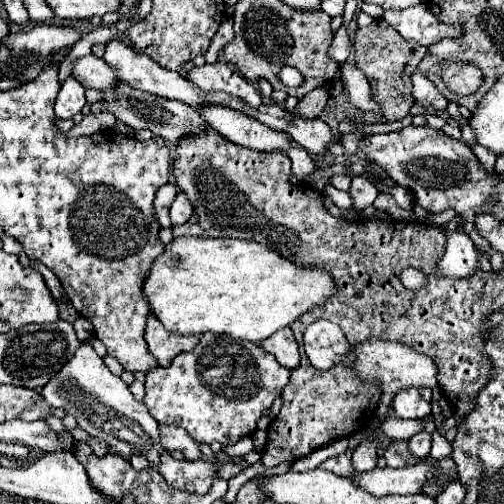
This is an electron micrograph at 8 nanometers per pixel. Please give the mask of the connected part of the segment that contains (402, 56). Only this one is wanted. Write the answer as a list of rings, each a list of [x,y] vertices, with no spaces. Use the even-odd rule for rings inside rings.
[[[376,19],[368,27],[360,27],[356,31],[354,63],[376,89],[372,101],[378,103],[386,121],[400,121],[410,113],[410,107],[414,105],[410,77],[422,61],[422,53],[426,53],[426,49],[420,43],[404,39],[400,33],[396,33],[396,29],[392,29],[382,19]]]

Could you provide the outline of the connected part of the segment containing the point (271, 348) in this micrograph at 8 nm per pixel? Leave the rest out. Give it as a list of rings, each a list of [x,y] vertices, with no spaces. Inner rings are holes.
[[[280,329],[280,333],[274,333],[272,337],[264,339],[260,343],[266,353],[272,353],[280,365],[286,369],[294,369],[300,365],[300,355],[298,355],[298,343],[292,335],[292,329]]]

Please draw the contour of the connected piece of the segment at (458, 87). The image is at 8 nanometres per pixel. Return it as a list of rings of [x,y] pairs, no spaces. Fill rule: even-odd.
[[[448,61],[440,65],[440,77],[446,83],[446,87],[464,97],[474,93],[482,85],[482,73],[476,65],[464,63],[464,61]]]

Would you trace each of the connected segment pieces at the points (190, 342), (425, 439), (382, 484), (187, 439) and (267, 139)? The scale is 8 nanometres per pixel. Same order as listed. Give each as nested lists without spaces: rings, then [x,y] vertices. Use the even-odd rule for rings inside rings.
[[[154,315],[148,317],[144,337],[150,353],[156,357],[160,367],[168,367],[176,355],[180,355],[182,351],[192,351],[198,343],[198,335],[180,335],[166,331]]]
[[[428,431],[416,433],[416,435],[408,441],[410,453],[412,453],[414,457],[428,457],[428,453],[430,453],[430,441],[432,441],[432,437],[430,437]]]
[[[422,461],[414,467],[404,469],[392,469],[392,467],[376,467],[372,471],[354,473],[352,479],[360,489],[368,489],[368,493],[376,497],[384,495],[414,495],[422,491],[422,485],[434,477],[436,471],[432,471],[428,461]]]
[[[160,425],[160,441],[164,441],[164,449],[182,451],[186,459],[196,461],[202,457],[200,443],[196,443],[184,429],[174,425]]]
[[[206,107],[200,111],[200,117],[224,139],[240,147],[254,151],[286,151],[292,147],[286,133],[270,129],[264,123],[228,107]]]

